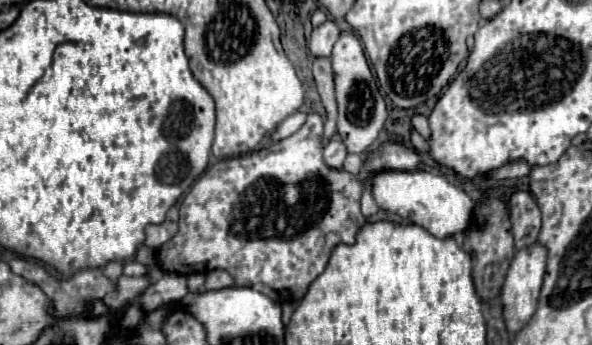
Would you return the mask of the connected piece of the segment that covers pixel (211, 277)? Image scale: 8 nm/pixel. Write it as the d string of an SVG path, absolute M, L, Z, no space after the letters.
M212 270L206 274L204 290L222 290L222 288L234 288L234 280L226 270Z

